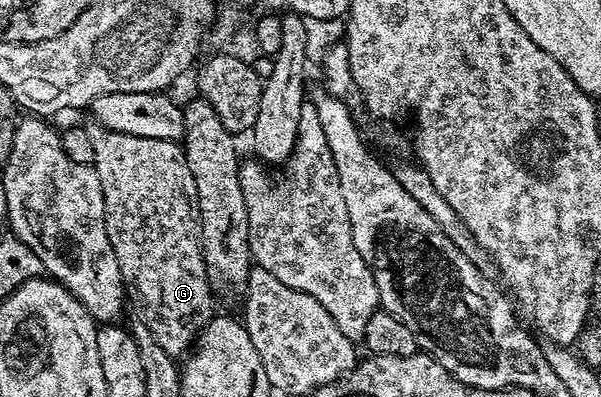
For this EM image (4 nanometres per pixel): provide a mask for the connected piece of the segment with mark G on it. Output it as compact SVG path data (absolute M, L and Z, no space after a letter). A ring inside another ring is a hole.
M97 121L87 122L84 128L94 150L92 166L102 188L107 238L114 249L125 286L133 288L140 301L141 324L147 327L167 354L183 356L191 350L196 336L214 313L214 291L206 271L201 243L197 188L183 146L170 140L146 139L145 136L110 131Z

